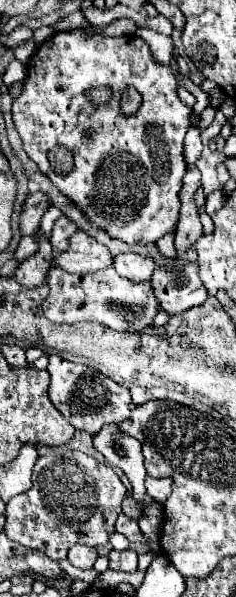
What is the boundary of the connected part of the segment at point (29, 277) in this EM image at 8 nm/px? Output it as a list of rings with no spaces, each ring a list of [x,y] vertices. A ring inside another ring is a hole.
[[[40,231],[36,233],[38,237],[36,237],[36,241],[38,241],[38,251],[32,255],[32,257],[28,257],[26,261],[22,261],[20,265],[18,265],[18,269],[16,269],[16,281],[24,287],[24,289],[34,289],[34,287],[38,287],[42,281],[44,281],[44,277],[46,277],[46,273],[48,273],[48,269],[52,267],[50,263],[52,263],[52,245],[50,245],[50,239],[48,237],[44,237]]]

